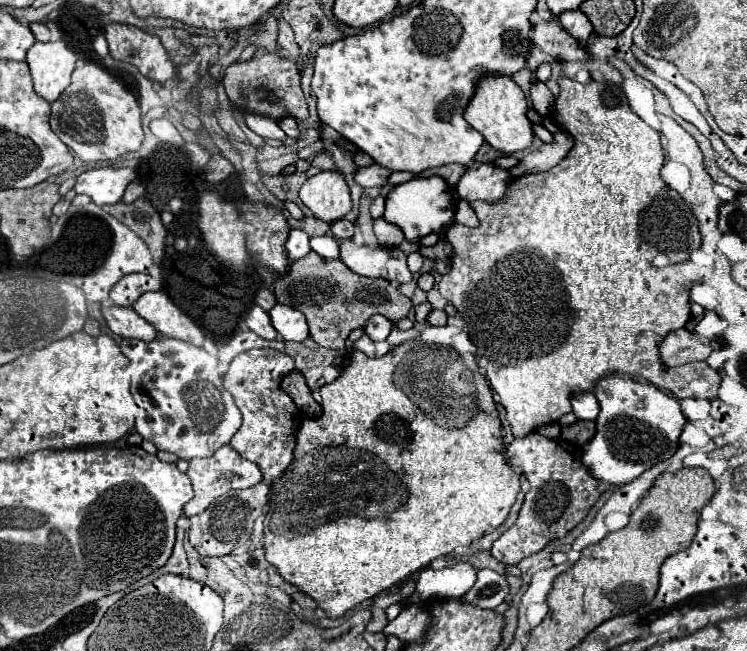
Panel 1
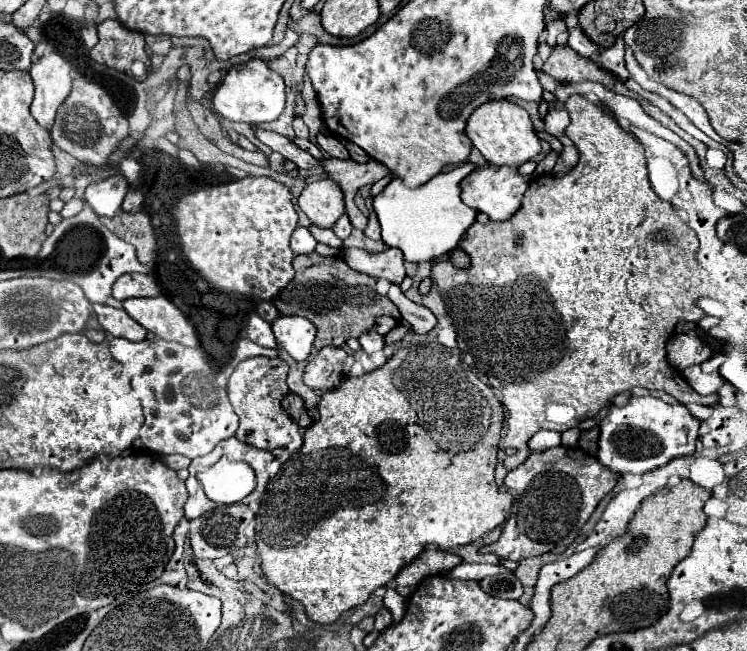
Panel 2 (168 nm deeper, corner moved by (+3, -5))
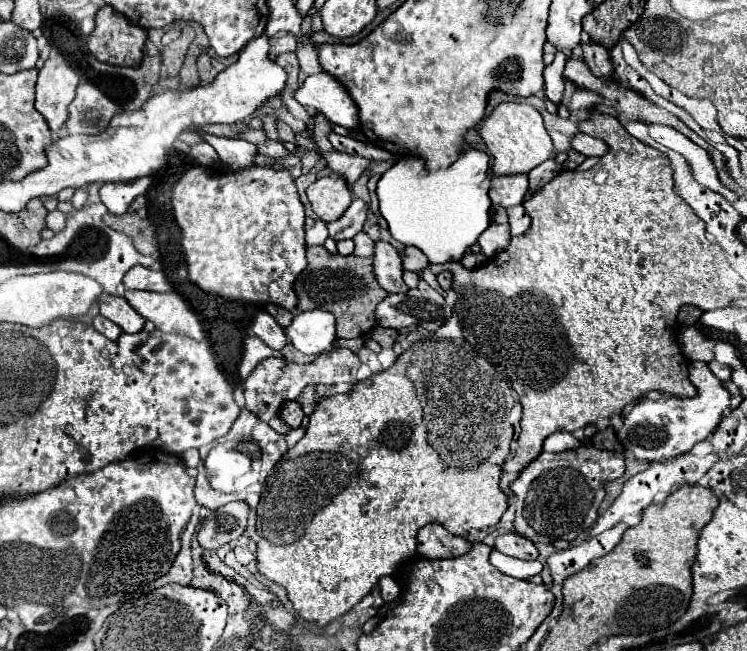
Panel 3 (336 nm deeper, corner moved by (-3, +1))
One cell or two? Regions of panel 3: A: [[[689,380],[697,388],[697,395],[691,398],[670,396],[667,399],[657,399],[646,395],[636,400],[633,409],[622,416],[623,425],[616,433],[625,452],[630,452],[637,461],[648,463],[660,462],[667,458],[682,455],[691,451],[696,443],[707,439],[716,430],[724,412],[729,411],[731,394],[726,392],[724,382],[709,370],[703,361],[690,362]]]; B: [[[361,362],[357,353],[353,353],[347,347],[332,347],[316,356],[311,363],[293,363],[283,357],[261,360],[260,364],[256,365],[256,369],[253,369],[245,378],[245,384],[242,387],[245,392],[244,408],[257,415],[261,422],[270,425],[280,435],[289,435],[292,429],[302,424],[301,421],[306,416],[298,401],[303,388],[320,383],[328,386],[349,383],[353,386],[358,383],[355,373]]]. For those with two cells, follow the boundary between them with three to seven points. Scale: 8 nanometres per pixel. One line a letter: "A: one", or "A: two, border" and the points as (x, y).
A: one
B: two, border (297, 400), (287, 400), (280, 407), (281, 419), (292, 428)

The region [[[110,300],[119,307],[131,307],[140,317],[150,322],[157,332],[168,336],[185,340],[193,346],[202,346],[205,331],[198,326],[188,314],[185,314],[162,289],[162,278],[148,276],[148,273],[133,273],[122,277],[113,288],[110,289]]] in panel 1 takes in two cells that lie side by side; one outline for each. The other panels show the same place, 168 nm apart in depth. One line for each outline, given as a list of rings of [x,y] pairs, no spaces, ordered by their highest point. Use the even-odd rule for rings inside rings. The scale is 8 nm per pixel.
[[[133,273],[122,277],[110,289],[110,300],[119,307],[131,307],[145,292],[162,288],[162,278],[148,276],[148,273]]]
[[[163,289],[153,292],[145,292],[137,302],[131,306],[140,317],[150,322],[157,332],[168,336],[185,340],[193,346],[202,346],[205,331],[198,326],[188,314],[185,314]]]

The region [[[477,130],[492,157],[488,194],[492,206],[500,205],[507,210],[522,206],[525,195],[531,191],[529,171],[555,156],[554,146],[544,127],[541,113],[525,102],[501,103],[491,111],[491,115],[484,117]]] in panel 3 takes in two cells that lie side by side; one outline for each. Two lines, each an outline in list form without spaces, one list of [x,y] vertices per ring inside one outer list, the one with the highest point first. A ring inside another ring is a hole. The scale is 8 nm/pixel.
[[[525,102],[501,103],[477,127],[481,140],[492,157],[491,175],[529,174],[531,169],[554,158],[554,146],[544,127],[541,113]]]
[[[526,173],[513,175],[491,175],[489,197],[492,206],[501,206],[505,209],[522,206],[525,195],[530,190],[529,177]]]

